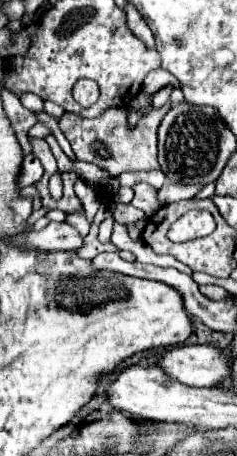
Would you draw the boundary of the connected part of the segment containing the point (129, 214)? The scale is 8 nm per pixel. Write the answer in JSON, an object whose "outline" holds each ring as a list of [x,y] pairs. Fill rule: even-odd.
{"outline":[[[116,204],[113,212],[113,218],[116,222],[128,225],[130,223],[135,223],[139,220],[146,220],[147,217],[145,213],[132,204]]]}

